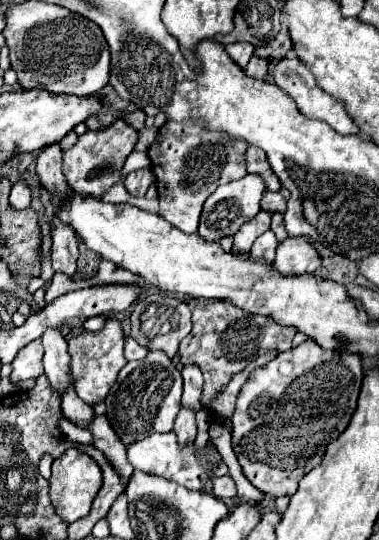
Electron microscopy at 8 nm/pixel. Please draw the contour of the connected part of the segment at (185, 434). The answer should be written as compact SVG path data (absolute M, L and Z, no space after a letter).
M181 407L181 411L177 413L175 419L175 429L173 429L179 437L179 443L189 443L195 441L197 437L197 423L195 423L195 411Z

